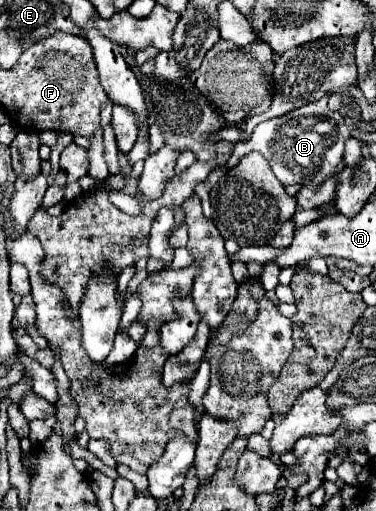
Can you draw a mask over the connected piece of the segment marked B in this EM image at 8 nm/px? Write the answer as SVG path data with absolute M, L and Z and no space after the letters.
M323 96L317 102L293 110L291 114L283 114L283 118L257 124L251 138L243 144L243 154L253 150L273 152L263 156L283 186L319 186L331 178L331 174L335 174L335 166L339 166L343 160L343 144L351 136L341 112L331 112L327 108L327 98L329 96Z

